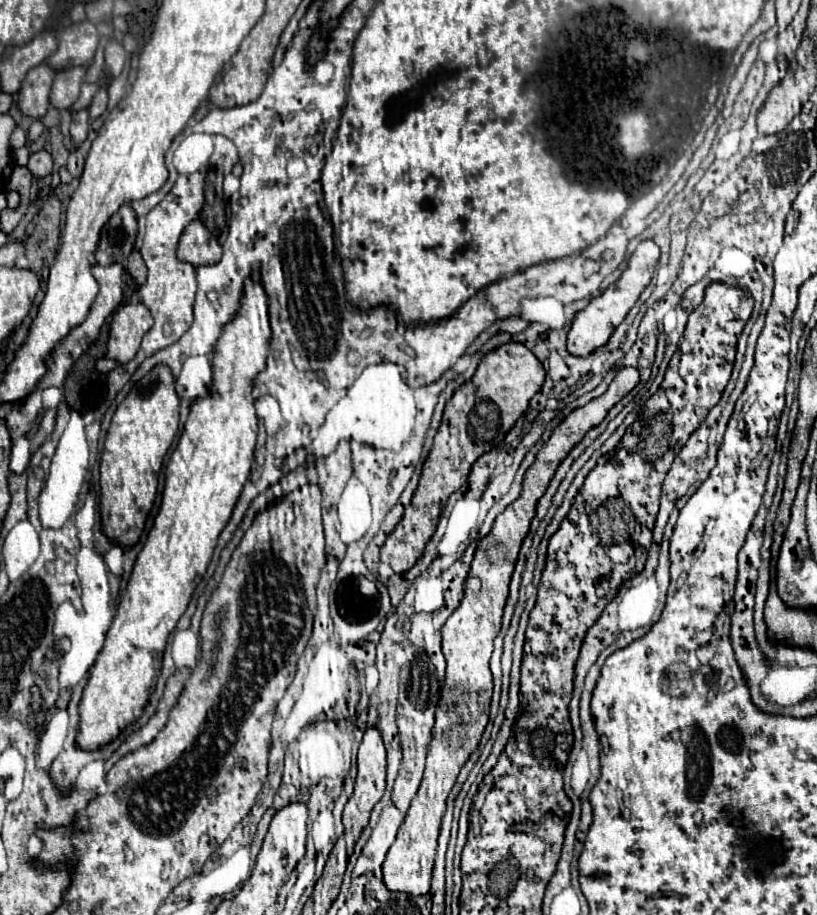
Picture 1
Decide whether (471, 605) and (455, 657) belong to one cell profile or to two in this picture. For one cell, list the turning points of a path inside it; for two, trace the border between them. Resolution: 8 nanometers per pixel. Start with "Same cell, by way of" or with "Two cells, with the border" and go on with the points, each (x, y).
Same cell, by way of (472, 632)

